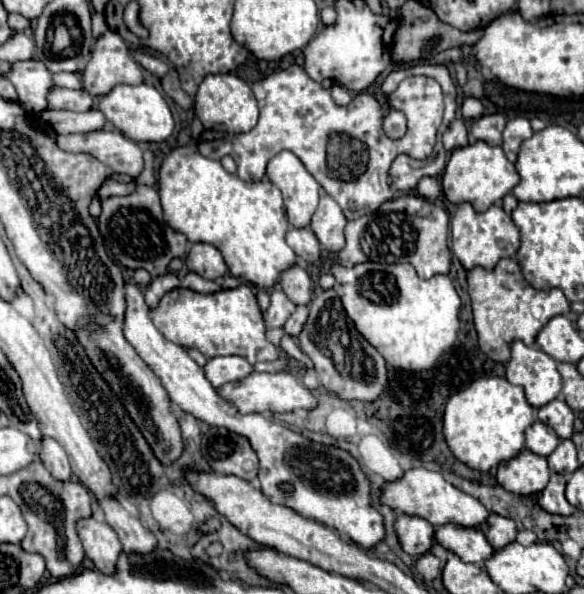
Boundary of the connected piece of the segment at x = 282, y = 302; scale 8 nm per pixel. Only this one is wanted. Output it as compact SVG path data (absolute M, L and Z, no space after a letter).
M275 287L269 297L271 297L271 303L269 303L267 311L263 313L265 327L267 327L267 329L283 327L285 321L289 319L289 315L295 311L295 305L293 305L293 301L289 301L289 299L285 297L285 293L281 293L279 287Z

